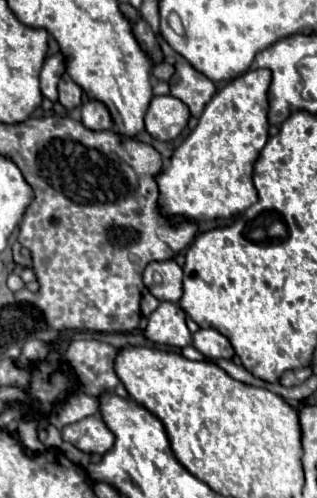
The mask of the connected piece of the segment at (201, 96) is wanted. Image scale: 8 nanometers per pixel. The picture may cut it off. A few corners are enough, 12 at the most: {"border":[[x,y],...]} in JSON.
{"border":[[188,63],[176,65],[170,93],[200,117],[214,81]]}

